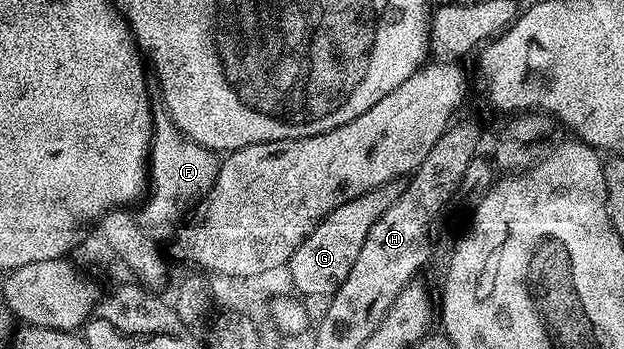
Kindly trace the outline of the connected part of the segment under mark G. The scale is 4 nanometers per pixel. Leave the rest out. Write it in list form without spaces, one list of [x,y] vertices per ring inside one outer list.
[[[403,178],[392,179],[389,183],[378,185],[362,197],[354,197],[354,201],[346,201],[346,205],[338,205],[334,213],[330,213],[312,232],[298,245],[298,249],[290,257],[286,272],[292,283],[304,295],[324,295],[331,297],[350,277],[350,269],[354,269],[354,261],[358,261],[358,253],[362,253],[362,245],[370,233],[370,225],[402,197],[406,186]]]

